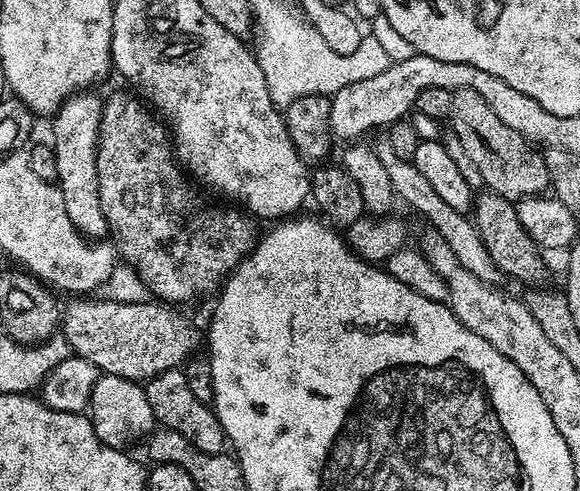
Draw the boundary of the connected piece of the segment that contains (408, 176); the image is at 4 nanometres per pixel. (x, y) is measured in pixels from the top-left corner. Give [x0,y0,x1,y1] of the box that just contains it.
[373,131,503,286]

